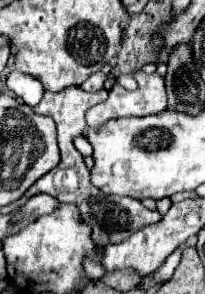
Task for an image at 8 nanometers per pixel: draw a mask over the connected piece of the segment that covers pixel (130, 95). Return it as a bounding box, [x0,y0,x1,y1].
[86,71,166,127]

